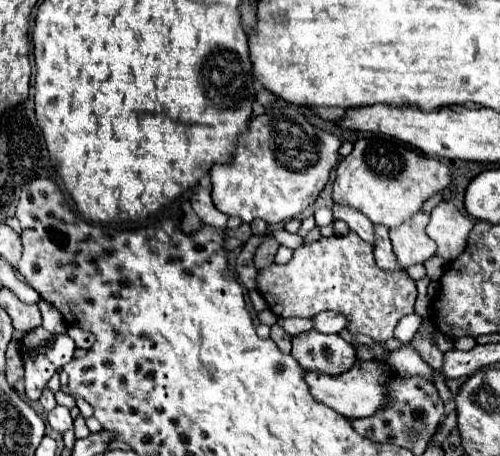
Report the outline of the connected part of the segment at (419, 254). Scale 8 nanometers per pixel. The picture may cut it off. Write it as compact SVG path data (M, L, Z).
M419 210L401 226L389 230L393 252L401 262L401 268L407 268L411 264L423 264L427 258L435 254L435 242L425 234L427 222L429 214Z

